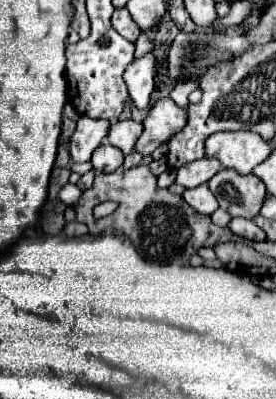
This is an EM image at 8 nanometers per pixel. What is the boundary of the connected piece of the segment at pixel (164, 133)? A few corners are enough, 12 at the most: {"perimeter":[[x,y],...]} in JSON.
{"perimeter":[[159,99],[135,151],[151,155],[187,123],[173,99]]}

